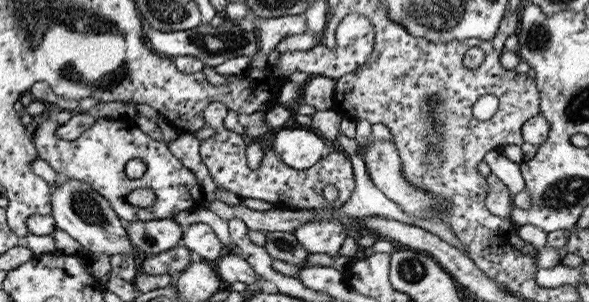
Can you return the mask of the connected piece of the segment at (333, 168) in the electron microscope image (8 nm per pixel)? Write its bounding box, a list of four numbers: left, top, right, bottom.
[198,102,354,210]

